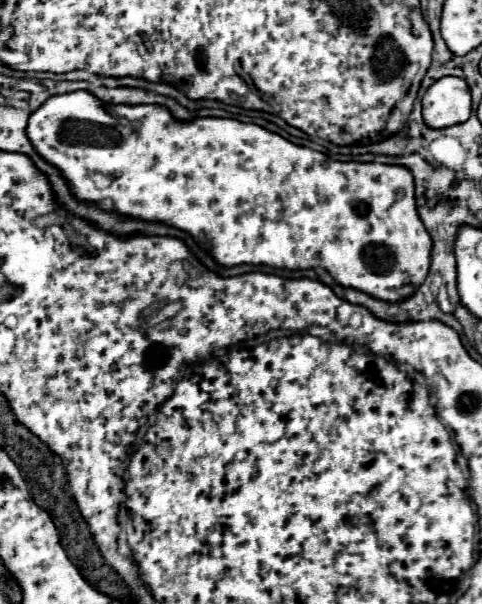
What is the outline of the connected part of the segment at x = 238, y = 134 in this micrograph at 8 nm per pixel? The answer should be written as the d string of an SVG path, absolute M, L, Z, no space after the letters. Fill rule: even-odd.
M77 90L61 96L49 98L37 112L29 118L29 140L33 142L35 150L53 166L61 170L61 174L69 180L71 192L81 200L101 202L111 198L115 210L121 214L129 214L143 220L165 222L179 230L189 232L203 248L207 248L213 258L221 266L237 266L237 264L265 264L273 268L289 268L289 270L305 270L305 268L325 268L337 284L361 290L371 294L373 298L381 298L387 302L399 302L411 296L427 278L431 266L431 248L433 240L419 218L417 204L415 204L415 182L413 174L405 166L397 164L379 164L379 162L339 162L331 160L323 152L311 150L307 146L297 146L283 136L269 132L257 124L245 124L233 118L195 118L191 122L177 120L169 108L165 106L129 106L129 104L105 104L97 96L87 90ZM93 174L111 174L113 182L107 188L101 188Z

